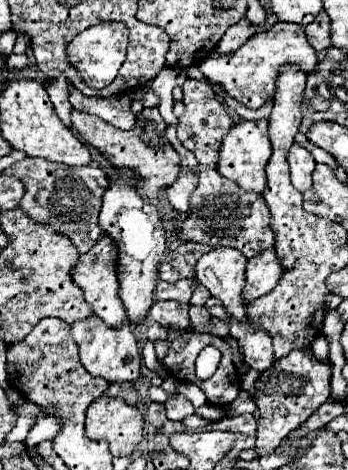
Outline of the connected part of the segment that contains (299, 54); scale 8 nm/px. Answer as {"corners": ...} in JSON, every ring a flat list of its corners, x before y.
{"corners":[[279,21,273,27,249,37,237,51,229,55,221,55,213,51,199,63,199,71,209,83,219,85,229,97,237,99,249,109,259,109,275,93,277,67,287,63,299,65,305,69,305,73,311,73,313,67,317,65,317,55,315,55,315,49,307,43,303,27,295,23]]}

